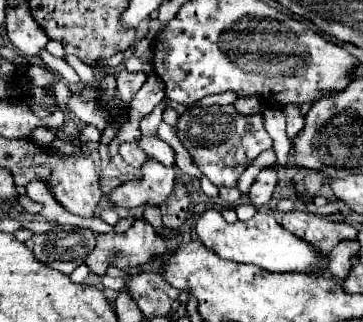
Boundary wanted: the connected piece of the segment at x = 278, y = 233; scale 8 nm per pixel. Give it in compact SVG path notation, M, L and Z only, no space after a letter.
M209 209L197 219L197 237L199 241L217 253L221 259L229 259L235 263L253 263L265 271L323 271L327 269L329 257L319 255L309 243L297 239L289 231L285 231L273 215L269 213L255 213L253 219L249 221L237 221L229 225L219 211Z

